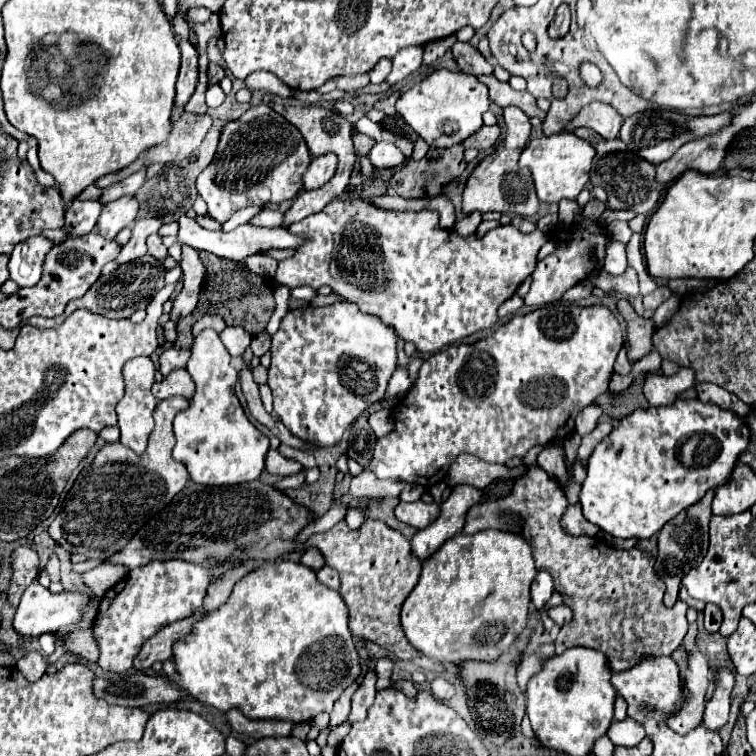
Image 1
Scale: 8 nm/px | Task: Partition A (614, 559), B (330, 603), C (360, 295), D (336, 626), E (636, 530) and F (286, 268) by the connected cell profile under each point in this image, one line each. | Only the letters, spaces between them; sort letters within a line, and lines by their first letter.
A
B D
C F
E

